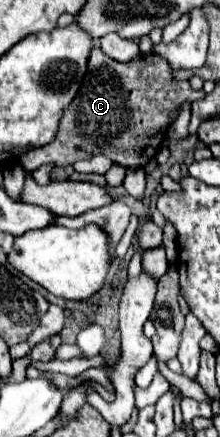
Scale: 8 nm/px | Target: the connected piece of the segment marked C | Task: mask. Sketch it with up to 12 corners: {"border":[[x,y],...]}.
{"border":[[98,46],[48,146],[20,164],[96,154],[146,166],[168,114],[204,92],[170,64]]}

